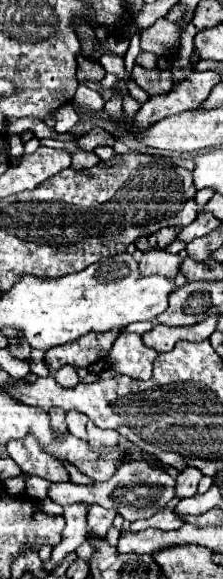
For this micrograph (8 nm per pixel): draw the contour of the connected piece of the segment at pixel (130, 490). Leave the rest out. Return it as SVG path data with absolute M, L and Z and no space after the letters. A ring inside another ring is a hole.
M145 460L123 462L117 468L117 472L105 482L93 482L87 486L73 484L73 482L59 482L59 484L49 486L49 498L61 506L75 504L75 502L85 502L89 505L99 504L104 508L116 510L129 522L139 520L139 518L151 518L163 506L167 506L173 496L175 496L175 478L159 466L149 466L149 462ZM143 496L153 496L153 502L149 502L149 498L143 500Z

